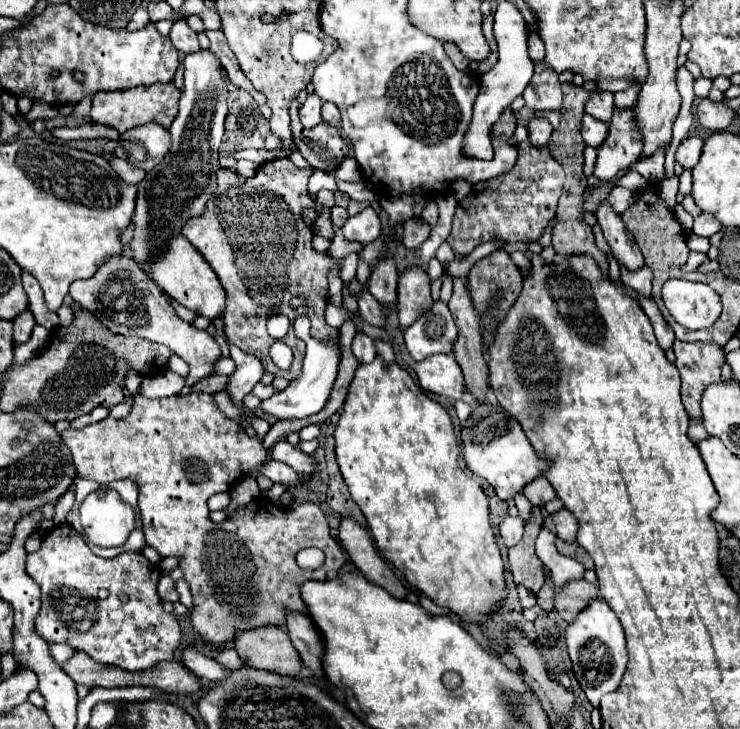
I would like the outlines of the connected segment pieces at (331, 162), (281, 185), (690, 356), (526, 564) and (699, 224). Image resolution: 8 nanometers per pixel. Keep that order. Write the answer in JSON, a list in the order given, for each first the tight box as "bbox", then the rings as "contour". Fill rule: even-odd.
[{"bbox":[290,100,348,172],"contour":[[[298,100],[290,102],[290,118],[296,150],[310,162],[310,166],[324,172],[336,170],[340,160],[348,156],[348,146],[338,130],[330,124],[318,124],[316,128],[306,130],[298,120]]]},{"bbox":[182,158,342,380],"contour":[[[288,158],[264,162],[248,180],[240,178],[234,170],[220,168],[218,194],[210,200],[210,206],[206,206],[206,214],[194,218],[194,222],[186,222],[186,228],[182,228],[182,234],[206,258],[228,294],[226,312],[222,314],[228,342],[256,356],[266,372],[286,380],[294,380],[302,372],[306,346],[300,344],[290,330],[284,342],[292,348],[294,362],[288,370],[278,370],[268,356],[272,338],[266,332],[266,322],[274,314],[284,314],[294,320],[296,312],[290,308],[290,298],[294,294],[306,296],[310,306],[316,306],[316,312],[306,312],[306,316],[312,318],[312,336],[316,340],[338,338],[338,330],[326,324],[324,310],[328,300],[328,272],[332,266],[340,268],[342,262],[328,252],[312,248],[314,230],[302,220],[302,210],[314,206],[306,188],[310,176],[312,168],[300,170]]]},{"bbox":[674,340,724,444],"contour":[[[676,340],[674,342],[674,354],[676,354],[676,368],[680,370],[680,376],[682,376],[682,402],[688,410],[688,416],[690,416],[690,428],[688,428],[688,438],[698,444],[700,440],[704,440],[708,436],[706,428],[704,428],[704,422],[702,422],[702,412],[700,412],[700,398],[702,398],[702,392],[704,388],[710,384],[710,382],[716,382],[720,380],[720,366],[724,362],[724,352],[720,346],[714,346],[714,344],[704,344],[704,342],[698,342],[698,344],[686,344],[686,342],[680,342]]]},{"bbox":[508,508,546,594],"contour":[[[534,508],[532,518],[526,522],[522,540],[508,550],[508,562],[510,562],[510,572],[514,576],[514,582],[524,584],[532,594],[538,594],[546,582],[544,564],[534,554],[534,542],[540,528],[542,528],[542,514],[540,508]]]},{"bbox":[692,212,722,236],"contour":[[[702,212],[700,216],[694,218],[694,228],[692,228],[694,234],[698,234],[698,236],[712,236],[718,230],[722,230],[722,226],[720,226],[720,222],[712,214]]]}]

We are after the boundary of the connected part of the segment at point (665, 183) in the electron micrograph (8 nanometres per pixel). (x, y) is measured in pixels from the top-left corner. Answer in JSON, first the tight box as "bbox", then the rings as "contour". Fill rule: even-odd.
{"bbox":[658,174,678,206],"contour":[[[674,174],[672,178],[664,178],[658,182],[658,194],[662,194],[662,198],[666,198],[666,202],[670,202],[670,206],[676,206],[676,194],[678,194],[678,176]]]}

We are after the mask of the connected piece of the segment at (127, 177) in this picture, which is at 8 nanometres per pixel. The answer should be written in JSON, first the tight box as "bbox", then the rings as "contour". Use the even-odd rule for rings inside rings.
{"bbox":[110,158,146,184],"contour":[[[114,158],[110,164],[114,166],[116,174],[118,174],[124,182],[128,182],[128,184],[140,184],[142,178],[144,178],[144,174],[146,174],[144,170],[134,168],[134,166],[130,166],[126,160],[120,160],[120,158]]]}

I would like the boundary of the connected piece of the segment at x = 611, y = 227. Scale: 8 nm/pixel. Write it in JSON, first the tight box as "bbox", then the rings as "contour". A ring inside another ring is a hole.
{"bbox":[596,202,644,272],"contour":[[[602,202],[596,210],[596,218],[610,246],[610,256],[630,272],[640,270],[644,266],[644,256],[640,254],[632,234],[626,230],[620,216],[606,202]]]}

